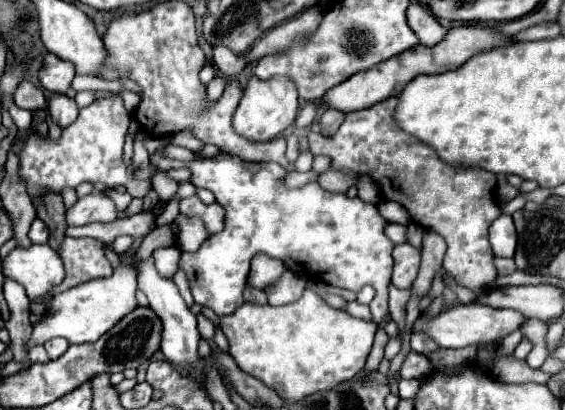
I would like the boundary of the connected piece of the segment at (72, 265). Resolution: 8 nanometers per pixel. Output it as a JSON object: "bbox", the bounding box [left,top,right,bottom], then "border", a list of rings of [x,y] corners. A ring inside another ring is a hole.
{"bbox":[52,236,113,295],"border":[[[66,236],[59,255],[63,259],[63,265],[67,265],[67,277],[63,279],[63,283],[53,288],[52,295],[91,279],[109,277],[113,273],[113,267],[105,257],[105,243],[99,239]]]}

